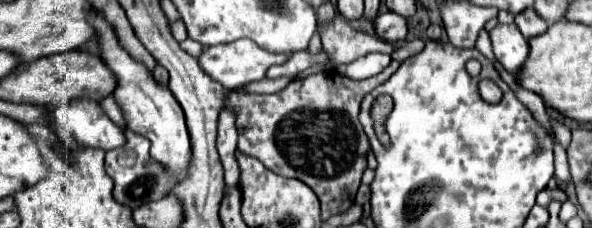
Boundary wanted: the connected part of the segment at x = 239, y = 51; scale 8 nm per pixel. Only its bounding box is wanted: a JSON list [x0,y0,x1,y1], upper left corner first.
[199,39,287,89]

